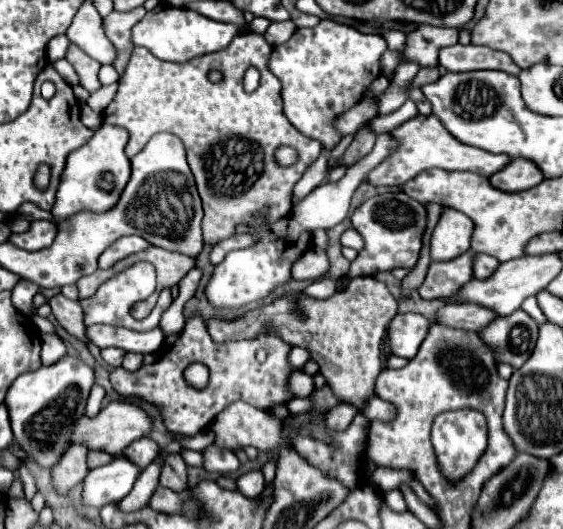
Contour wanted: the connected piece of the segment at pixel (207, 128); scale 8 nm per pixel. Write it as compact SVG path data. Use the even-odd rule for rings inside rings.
M247 31L237 34L230 44L223 50L209 53L187 62L163 62L157 60L151 52L144 47L135 47L131 60L125 68L125 74L119 78L119 90L111 104L105 110L107 124L115 124L119 128L129 130L129 142L125 146L125 154L133 158L149 138L157 132L171 132L179 136L187 150L187 162L195 176L199 196L203 200L203 240L209 244L217 244L225 238L231 238L235 226L247 222L255 212L269 206L267 218L273 222L289 212L291 208L291 194L295 182L303 176L305 168L317 160L321 152L321 142L303 136L283 114L283 101L281 98L281 82L271 74L267 62L273 47L263 38L263 34ZM249 66L259 66L261 70L261 84L253 94L243 90L243 74ZM209 72L221 72L219 82L209 80ZM279 146L291 146L297 150L297 162L291 166L281 166L275 160L275 150Z

